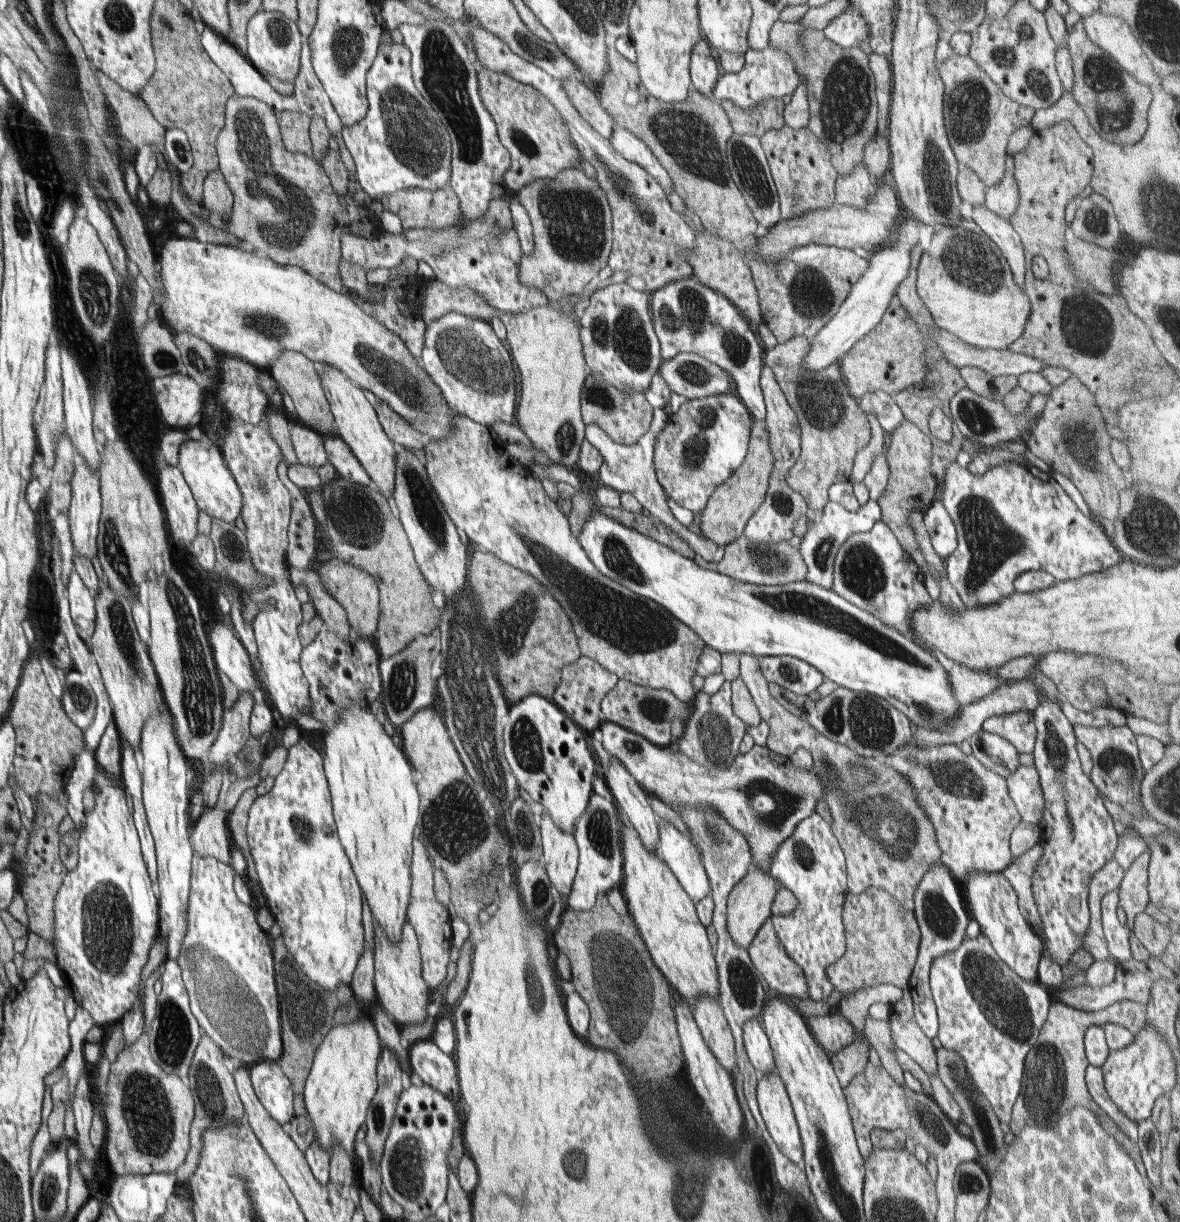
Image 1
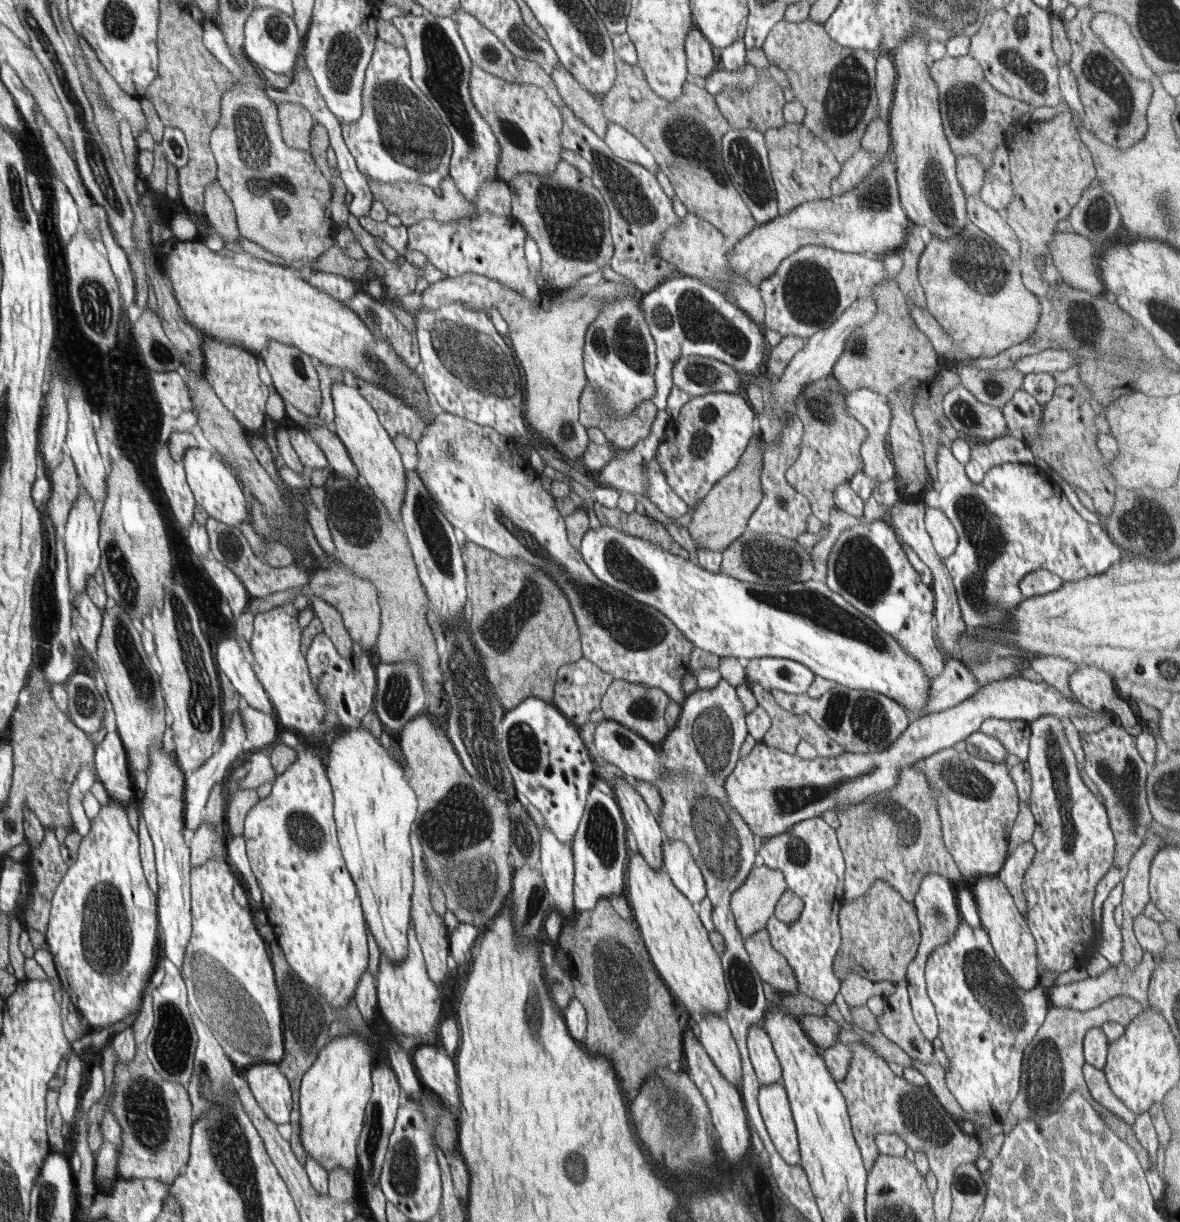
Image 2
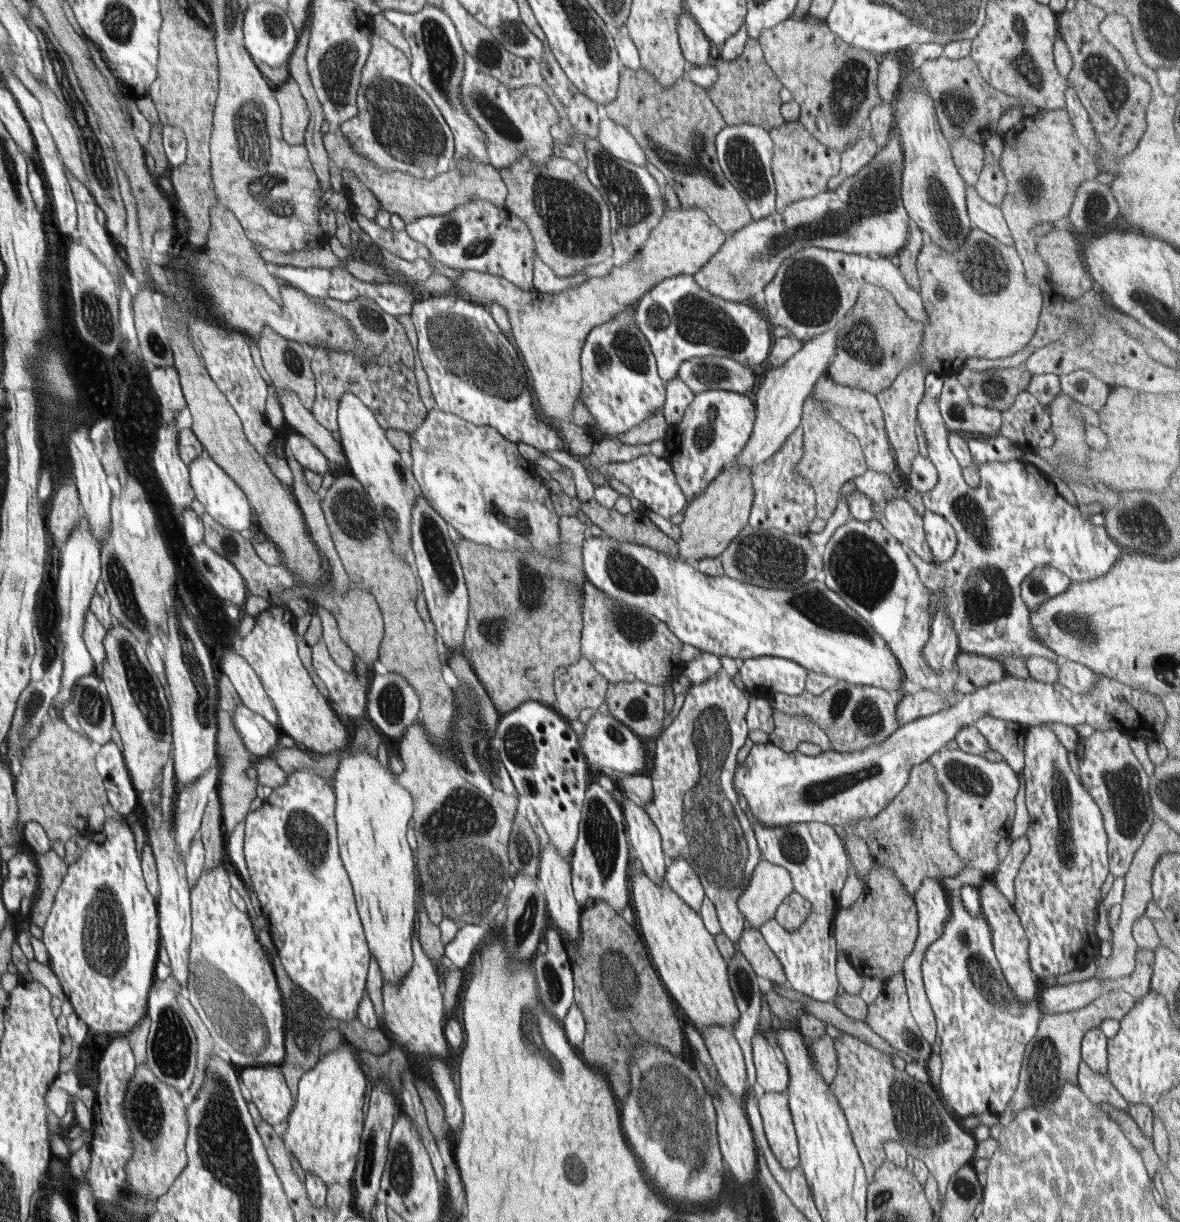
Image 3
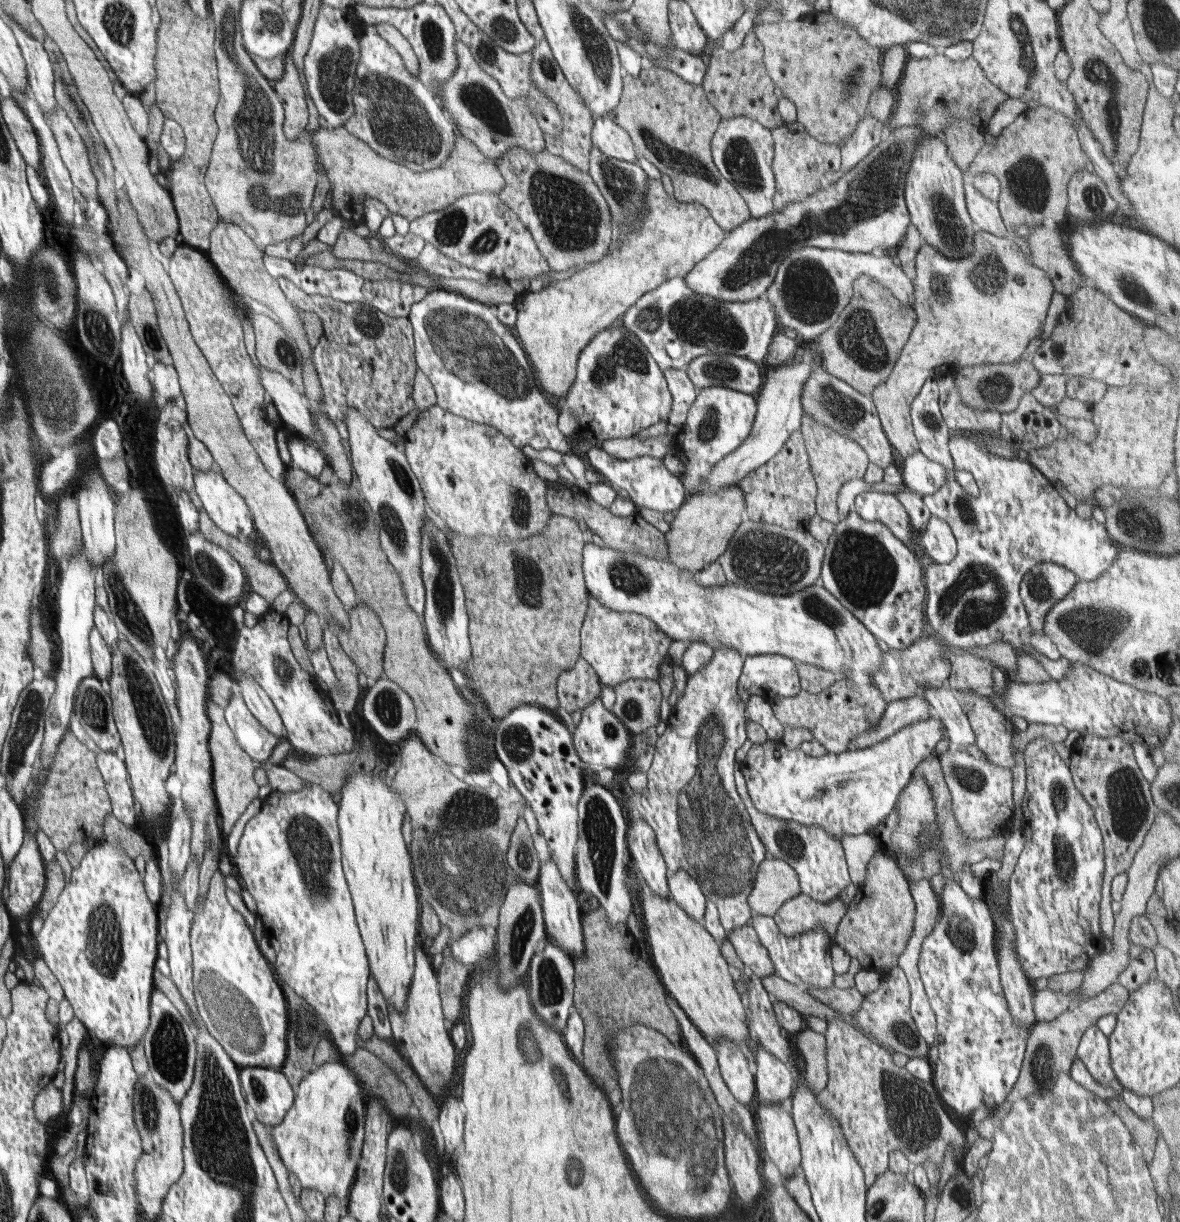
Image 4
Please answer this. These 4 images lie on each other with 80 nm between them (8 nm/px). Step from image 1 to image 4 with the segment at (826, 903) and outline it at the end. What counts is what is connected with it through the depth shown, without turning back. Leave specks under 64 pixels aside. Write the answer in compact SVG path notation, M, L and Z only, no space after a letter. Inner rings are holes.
M736 768L735 771L735 785L737 786L737 793L751 818L751 823L765 846L768 857L783 860L796 871L801 893L822 904L838 897L842 889L851 882L849 866L845 859L845 850L841 840L829 835L818 825L801 825L794 821L774 818L769 814L760 812L751 801L744 775L739 768ZM761 914L754 915L750 925L756 932L760 944L766 948L768 958L773 963L775 972L780 978L784 978L787 982L804 990L810 989L810 987L828 989L828 987L834 986L835 972L830 954L832 944L824 930L814 928L808 934L785 936L780 932L775 922Z

